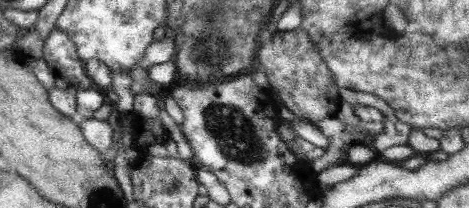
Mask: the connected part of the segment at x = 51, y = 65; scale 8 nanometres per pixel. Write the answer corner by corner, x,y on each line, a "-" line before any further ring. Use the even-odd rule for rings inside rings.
56,28
43,41
41,58
55,77
61,78
69,91
94,88
93,82
86,76
85,67
77,57
74,44
66,34

